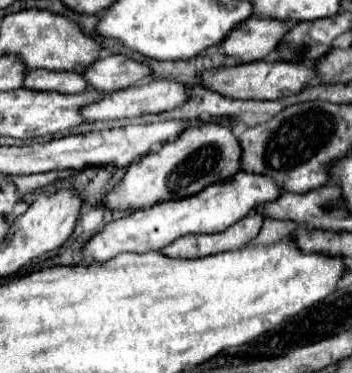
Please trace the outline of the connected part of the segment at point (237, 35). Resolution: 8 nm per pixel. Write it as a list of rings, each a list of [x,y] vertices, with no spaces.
[[[251,17],[245,23],[233,29],[231,35],[221,43],[225,49],[225,55],[235,55],[243,63],[265,59],[269,53],[277,49],[277,39],[289,31],[287,21],[279,19],[261,19]]]

